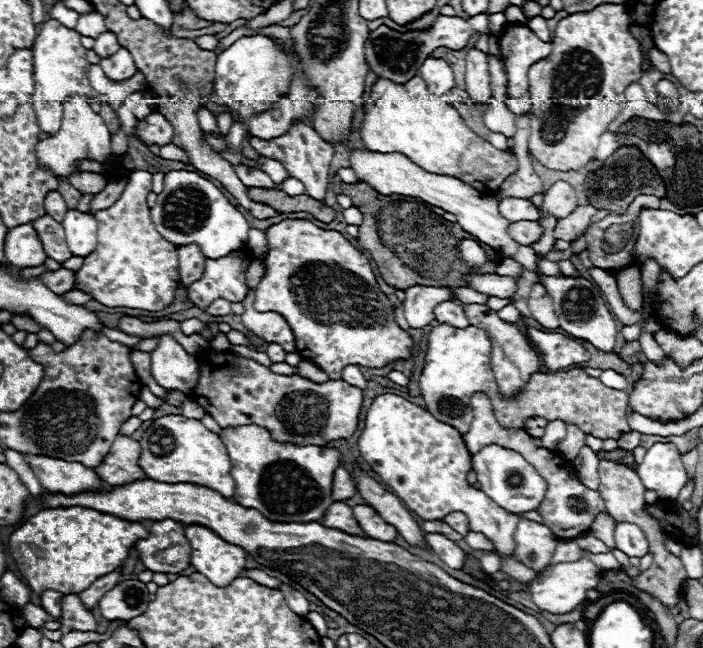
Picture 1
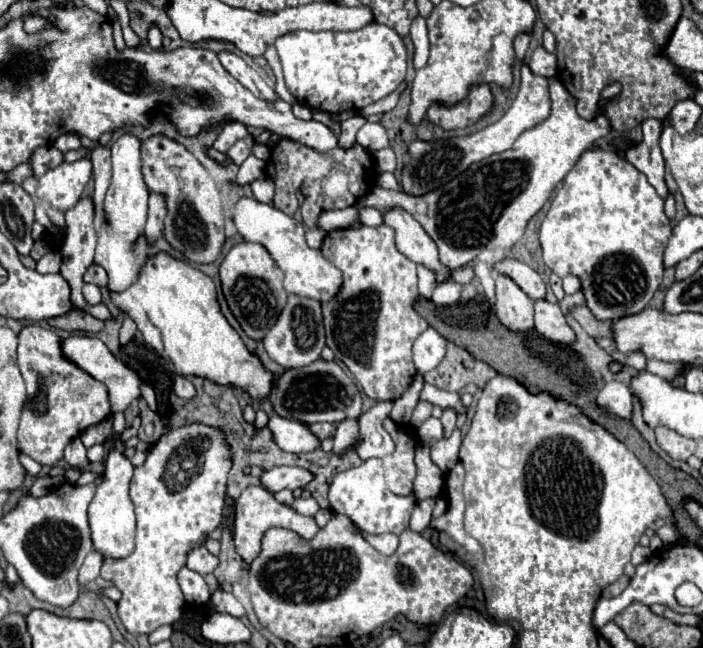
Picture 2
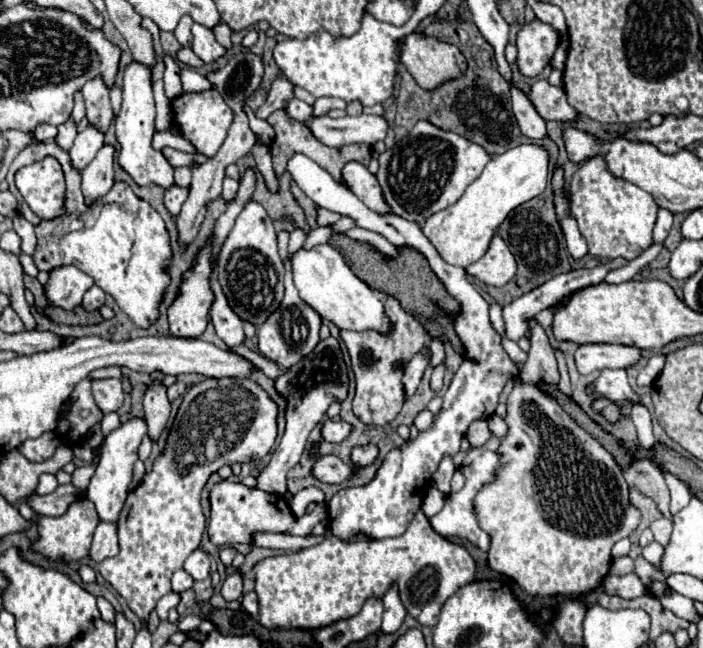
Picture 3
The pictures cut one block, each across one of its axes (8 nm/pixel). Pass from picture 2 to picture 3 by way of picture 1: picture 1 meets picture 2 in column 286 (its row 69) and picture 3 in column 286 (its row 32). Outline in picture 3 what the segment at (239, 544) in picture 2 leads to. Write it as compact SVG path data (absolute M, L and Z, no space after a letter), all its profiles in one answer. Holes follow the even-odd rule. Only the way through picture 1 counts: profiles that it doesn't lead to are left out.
M222 480L210 490L210 524L208 534L216 546L234 546L234 544L252 544L254 534L260 532L278 532L278 534L292 534L292 536L308 536L312 528L326 520L326 504L318 504L312 512L306 512L302 518L296 518L286 502L284 496L262 492L258 488L248 488L242 482Z

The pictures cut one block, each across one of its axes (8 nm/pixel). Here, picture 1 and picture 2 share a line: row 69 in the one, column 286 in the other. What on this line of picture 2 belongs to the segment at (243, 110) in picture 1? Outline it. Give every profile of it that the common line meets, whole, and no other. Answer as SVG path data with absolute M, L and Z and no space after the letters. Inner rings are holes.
M240 198L234 204L232 220L234 220L238 232L244 236L244 240L262 244L270 252L270 256L276 260L276 264L284 272L286 292L304 296L304 298L312 298L318 302L328 302L328 300L332 300L332 296L336 296L336 292L340 292L342 272L334 264L324 260L320 250L312 250L306 244L302 222L276 210L272 204L262 204L252 198Z

